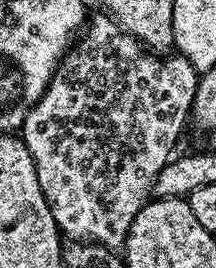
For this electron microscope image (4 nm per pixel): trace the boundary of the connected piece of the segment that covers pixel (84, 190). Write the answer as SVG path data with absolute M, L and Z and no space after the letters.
M110 16L100 17L56 68L45 94L29 110L21 138L29 154L33 154L41 194L49 202L60 233L71 242L90 242L119 250L127 240L133 218L148 203L157 174L172 159L183 127L189 124L200 73L184 56L167 54L160 58L122 31Z

